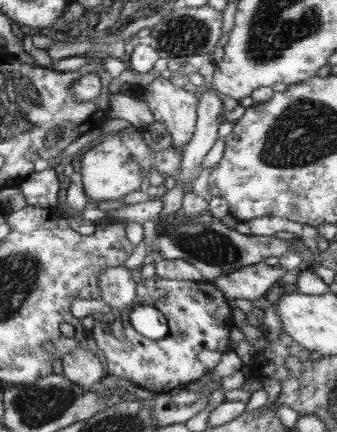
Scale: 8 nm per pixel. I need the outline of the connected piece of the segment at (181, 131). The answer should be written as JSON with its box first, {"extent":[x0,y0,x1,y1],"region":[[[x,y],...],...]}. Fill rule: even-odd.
{"extent":[133,76,198,148],"region":[[[159,76],[146,87],[133,87],[133,97],[147,103],[169,131],[171,146],[181,148],[194,137],[198,121],[198,100],[195,93],[175,87],[168,79]]]}

